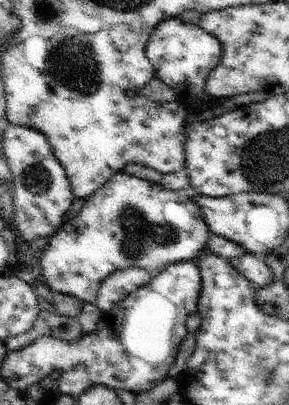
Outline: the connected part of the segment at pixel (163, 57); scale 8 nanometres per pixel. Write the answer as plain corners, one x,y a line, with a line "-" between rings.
181,18
163,20
148,37
145,52
155,67
156,77
177,92
174,106
186,109
187,113
197,114
217,102
205,94
205,80
222,53
221,43
211,33
205,32
199,25
186,23

